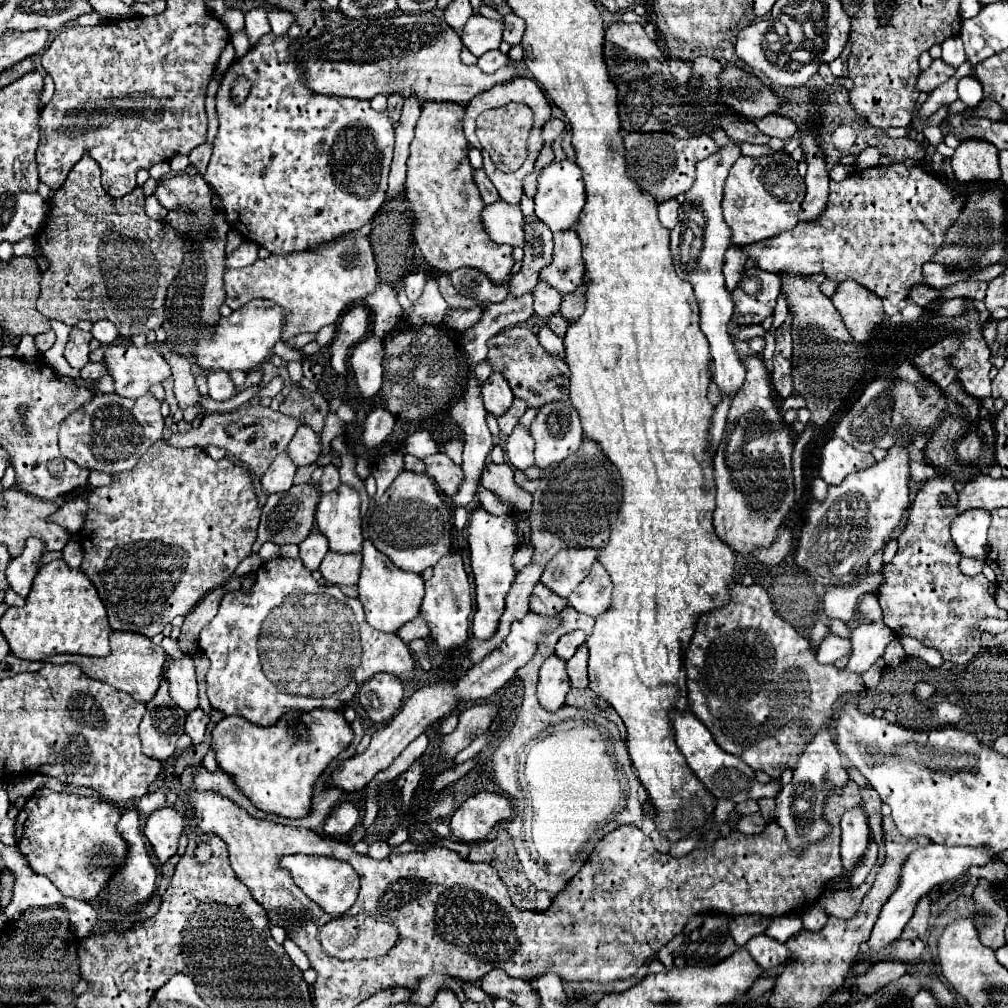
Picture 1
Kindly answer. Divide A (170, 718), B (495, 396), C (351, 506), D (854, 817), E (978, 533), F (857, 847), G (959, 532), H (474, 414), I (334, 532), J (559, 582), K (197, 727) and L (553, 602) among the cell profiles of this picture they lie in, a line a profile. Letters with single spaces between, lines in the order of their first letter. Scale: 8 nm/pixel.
A
B
C I
D F
E G
H
J
K
L

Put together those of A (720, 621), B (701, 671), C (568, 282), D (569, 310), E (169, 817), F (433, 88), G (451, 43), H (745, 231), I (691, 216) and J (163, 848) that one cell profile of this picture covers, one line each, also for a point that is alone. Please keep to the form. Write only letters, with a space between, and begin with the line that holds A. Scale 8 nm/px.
A B
C
D
E J
F G
H
I

